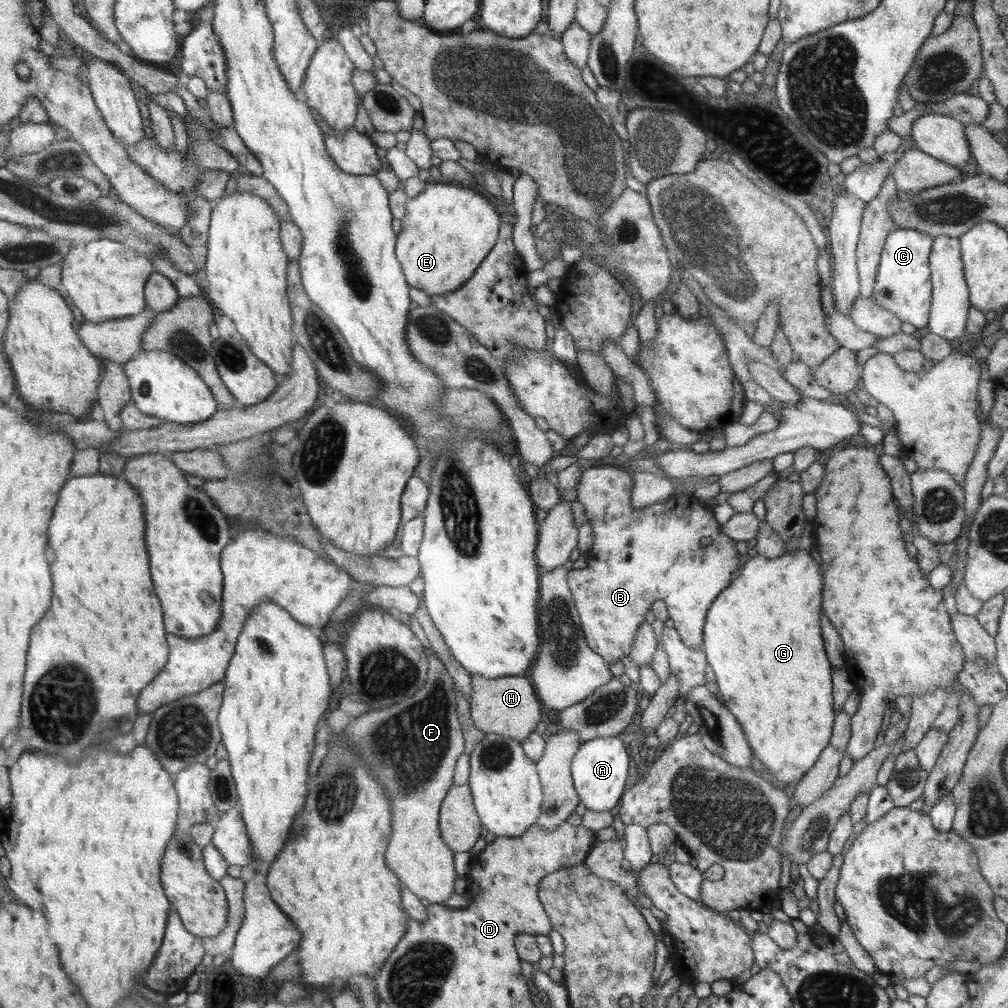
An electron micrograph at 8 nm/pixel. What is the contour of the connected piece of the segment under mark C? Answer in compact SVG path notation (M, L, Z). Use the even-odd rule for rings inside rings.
M897 228L889 232L881 252L876 286L871 299L882 308L895 314L902 323L909 322L918 330L926 328L931 309L931 270L929 256L933 238L925 232Z

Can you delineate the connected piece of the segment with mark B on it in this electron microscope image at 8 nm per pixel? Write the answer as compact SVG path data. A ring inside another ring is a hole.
M597 465L589 467L582 471L580 481L576 487L577 501L582 504L586 511L586 518L592 525L594 532L594 542L592 549L586 553L588 559L586 560L587 566L580 570L567 571L567 581L576 605L576 610L580 618L580 624L585 636L585 641L588 646L597 652L606 662L618 662L622 657L629 654L632 648L634 637L636 636L639 626L645 622L646 613L650 610L655 600L664 600L667 604L669 618L674 621L674 629L677 630L680 640L688 648L701 648L703 644L703 627L705 619L710 608L710 605L716 600L716 597L730 584L732 580L732 572L738 568L740 564L741 555L736 548L736 542L730 536L722 533L722 527L718 525L718 521L714 517L714 512L708 506L705 506L700 499L694 498L690 495L673 495L665 500L665 502L651 505L640 510L632 508L630 502L630 494L634 487L634 480L630 476L630 471L624 471L622 466L618 465ZM708 537L711 538L711 543L703 547L700 545L700 539Z

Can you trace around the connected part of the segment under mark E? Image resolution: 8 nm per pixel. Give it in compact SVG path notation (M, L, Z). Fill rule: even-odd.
M443 179L426 182L423 191L406 203L405 215L401 218L402 229L397 234L395 255L408 287L421 290L427 295L452 293L462 287L494 246L501 224L496 207L490 205L482 194Z

